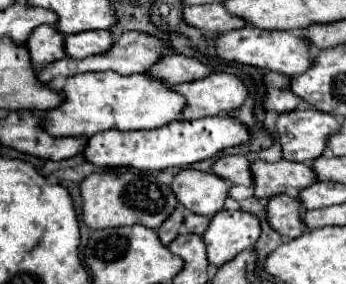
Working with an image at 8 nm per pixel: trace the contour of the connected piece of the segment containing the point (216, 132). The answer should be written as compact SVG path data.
M215 116L203 120L181 122L173 120L155 130L107 130L91 136L83 150L83 158L101 168L117 168L117 166L131 166L137 170L165 170L173 166L191 166L205 158L213 158L217 152L247 142L247 130L229 116Z

